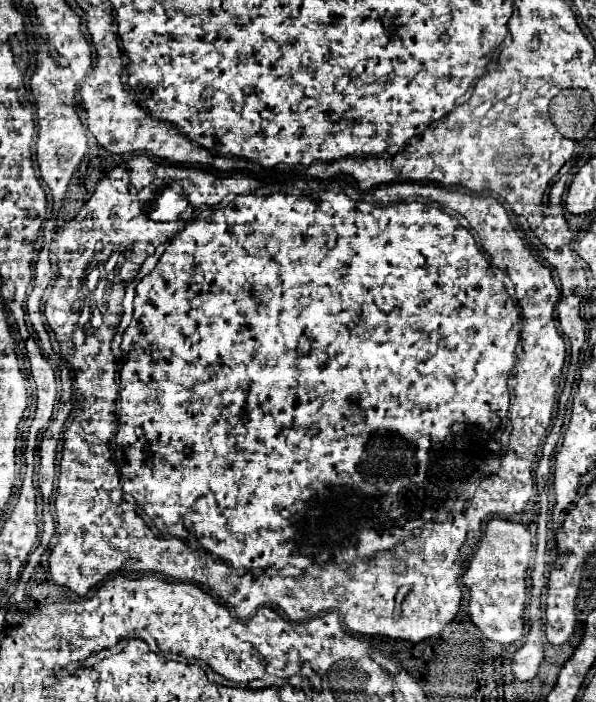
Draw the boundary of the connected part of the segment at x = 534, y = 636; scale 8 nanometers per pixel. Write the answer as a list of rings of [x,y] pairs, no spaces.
[[[533,568],[531,572],[531,602],[527,606],[529,632],[525,644],[515,652],[511,660],[511,672],[517,680],[533,680],[543,662],[543,630],[541,630],[541,592],[545,588],[543,570]]]

